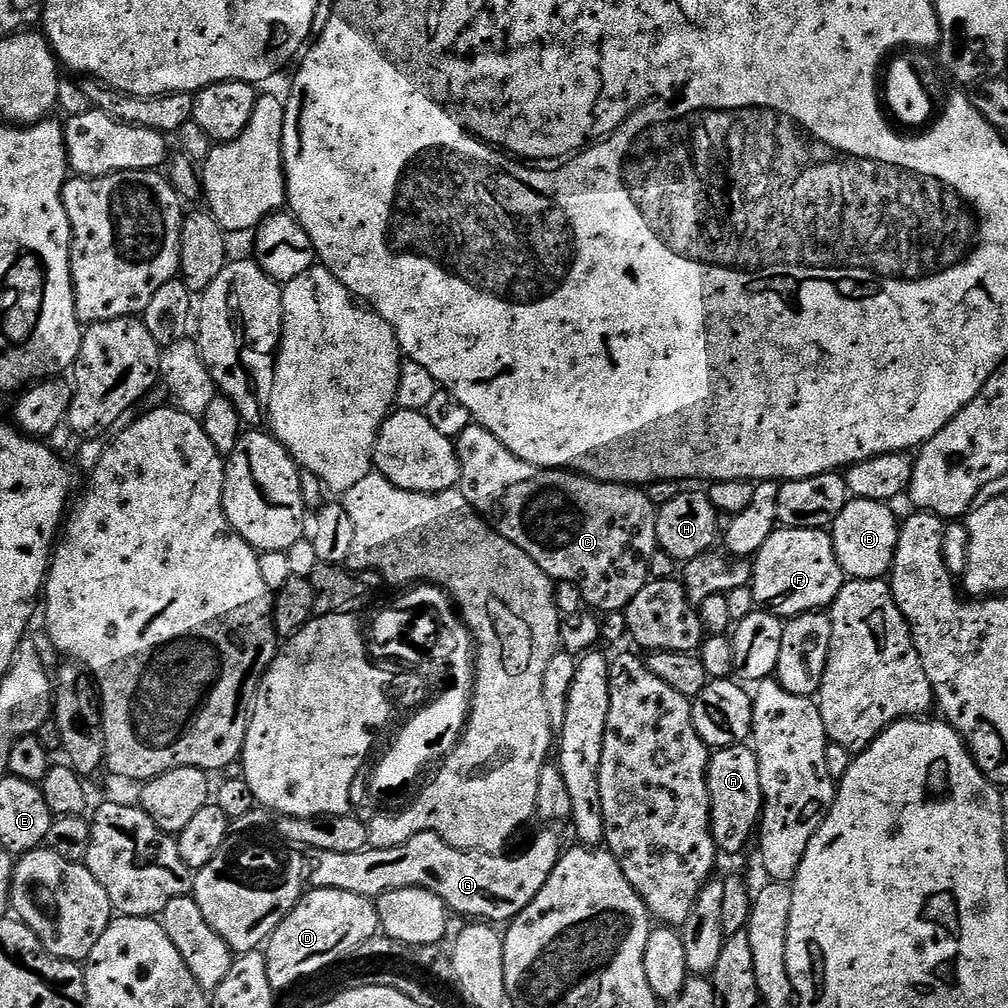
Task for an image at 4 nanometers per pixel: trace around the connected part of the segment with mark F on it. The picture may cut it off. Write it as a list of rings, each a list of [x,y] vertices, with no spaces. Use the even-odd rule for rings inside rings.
[[[777,527],[762,542],[762,550],[756,552],[751,565],[750,587],[757,605],[781,618],[827,609],[846,579],[834,554],[832,537],[822,528]]]

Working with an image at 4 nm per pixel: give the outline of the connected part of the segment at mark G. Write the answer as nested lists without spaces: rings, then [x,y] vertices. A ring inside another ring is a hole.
[[[423,832],[422,834],[414,834],[414,838],[410,838],[406,842],[402,842],[398,846],[390,846],[389,848],[374,848],[374,847],[366,847],[362,850],[358,850],[357,852],[347,852],[346,854],[337,854],[335,850],[322,850],[321,852],[316,852],[315,855],[313,855],[313,860],[310,859],[307,861],[306,864],[306,880],[309,885],[311,885],[312,888],[325,888],[326,890],[346,890],[350,894],[358,894],[359,896],[366,896],[369,898],[379,898],[383,894],[383,892],[389,892],[390,890],[398,890],[399,888],[421,888],[422,890],[430,890],[430,894],[438,894],[438,898],[442,898],[442,902],[446,905],[448,905],[449,909],[453,913],[461,912],[462,915],[468,916],[464,918],[483,918],[485,921],[488,922],[500,922],[496,920],[504,920],[503,922],[510,922],[512,919],[519,914],[522,910],[526,910],[526,906],[530,906],[530,902],[534,902],[534,898],[538,894],[538,890],[542,890],[542,886],[546,886],[546,878],[550,878],[550,874],[554,870],[554,866],[559,862],[560,857],[562,855],[562,847],[560,848],[560,836],[556,832],[540,832],[536,836],[536,841],[533,842],[532,845],[529,846],[528,849],[525,850],[525,852],[520,852],[517,854],[517,856],[504,856],[505,854],[497,854],[495,852],[478,852],[475,850],[469,850],[467,848],[456,848],[452,844],[448,844],[445,842],[445,840],[442,839],[438,834],[434,834],[433,832]]]

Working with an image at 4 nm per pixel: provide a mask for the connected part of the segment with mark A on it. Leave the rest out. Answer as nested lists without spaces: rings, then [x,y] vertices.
[[[747,743],[715,749],[708,757],[708,793],[712,811],[712,837],[721,853],[736,856],[748,843],[753,843],[754,833],[764,810],[762,778],[758,774],[756,749]]]

